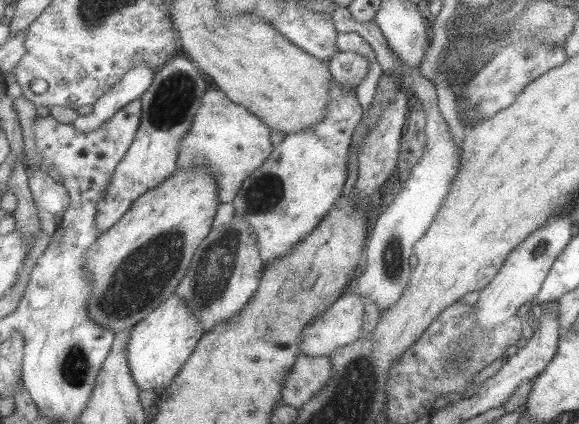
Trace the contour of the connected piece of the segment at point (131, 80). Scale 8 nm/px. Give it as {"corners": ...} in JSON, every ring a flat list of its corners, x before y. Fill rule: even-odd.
{"corners":[[141,64,129,71,104,98,94,106,90,114,82,115,74,121,75,126,83,132,91,132,103,127,105,122,117,115,119,111,142,99,154,85,158,71,151,64]]}

